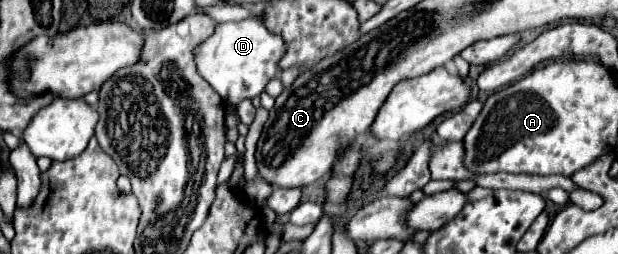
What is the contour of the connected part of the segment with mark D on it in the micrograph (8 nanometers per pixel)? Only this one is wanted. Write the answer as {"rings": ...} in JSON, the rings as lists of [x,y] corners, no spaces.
{"rings":[[[247,18],[243,22],[217,24],[213,34],[195,48],[197,72],[209,82],[209,86],[227,102],[239,104],[245,98],[259,96],[267,82],[279,74],[277,62],[283,56],[285,44],[279,34],[265,28],[263,20]]]}

